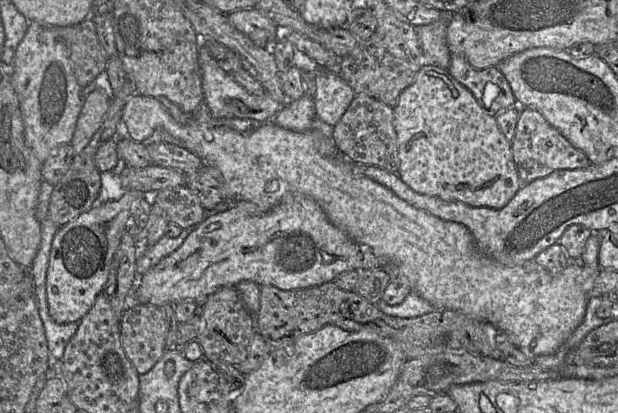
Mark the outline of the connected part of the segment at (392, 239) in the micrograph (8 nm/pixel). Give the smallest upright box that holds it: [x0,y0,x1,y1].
[121,94,602,360]

